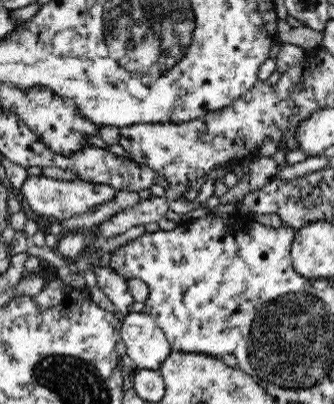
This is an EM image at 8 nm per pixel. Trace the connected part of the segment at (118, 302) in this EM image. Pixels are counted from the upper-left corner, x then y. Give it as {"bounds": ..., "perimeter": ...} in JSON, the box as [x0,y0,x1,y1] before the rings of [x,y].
{"bounds":[93,267,135,315],"perimeter":[[[95,267],[93,271],[97,275],[97,285],[103,293],[113,302],[117,311],[127,315],[131,311],[131,305],[135,303],[127,286],[127,279],[115,273],[111,267]]]}

